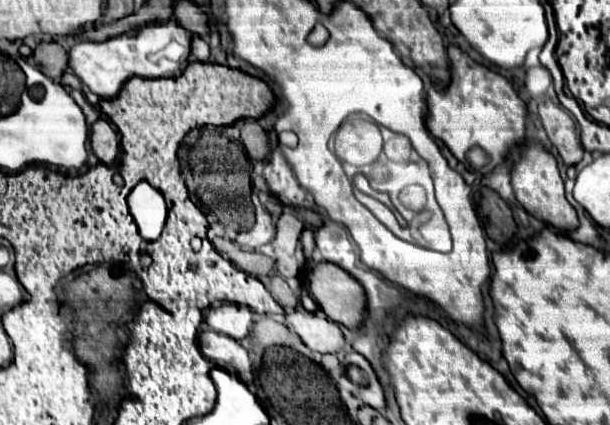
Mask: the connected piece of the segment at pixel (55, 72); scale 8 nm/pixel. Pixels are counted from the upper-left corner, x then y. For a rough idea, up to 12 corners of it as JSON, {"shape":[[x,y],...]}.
{"shape":[[41,42],[33,60],[45,76],[59,80],[67,52],[55,42]]}

